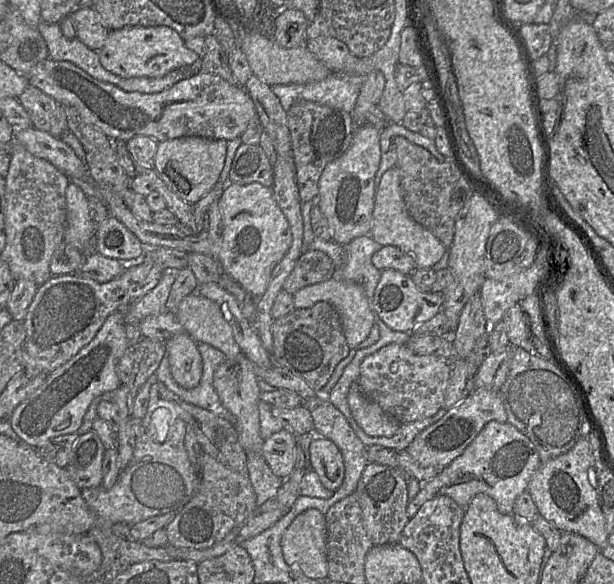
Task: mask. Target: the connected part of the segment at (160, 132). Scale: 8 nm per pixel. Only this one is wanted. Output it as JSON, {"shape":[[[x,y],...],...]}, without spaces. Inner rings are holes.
{"shape":[[[49,58],[39,62],[25,76],[30,86],[54,98],[62,106],[73,109],[85,124],[101,131],[111,140],[127,141],[136,135],[145,135],[157,142],[180,137],[203,137],[229,141],[240,137],[247,129],[249,122],[256,116],[254,103],[243,87],[231,84],[211,73],[194,71],[168,89],[154,94],[124,91],[111,83],[93,78],[71,62],[54,61]]]}

